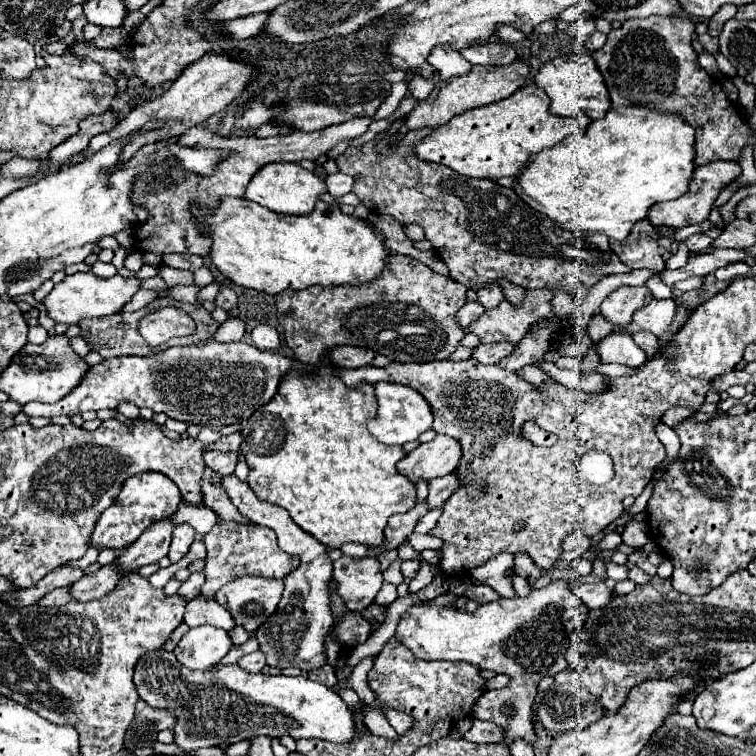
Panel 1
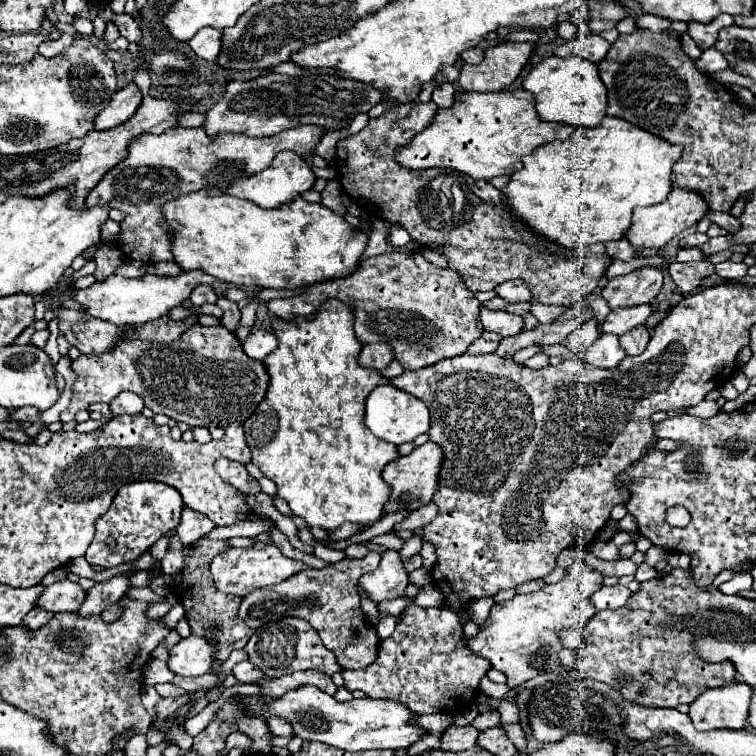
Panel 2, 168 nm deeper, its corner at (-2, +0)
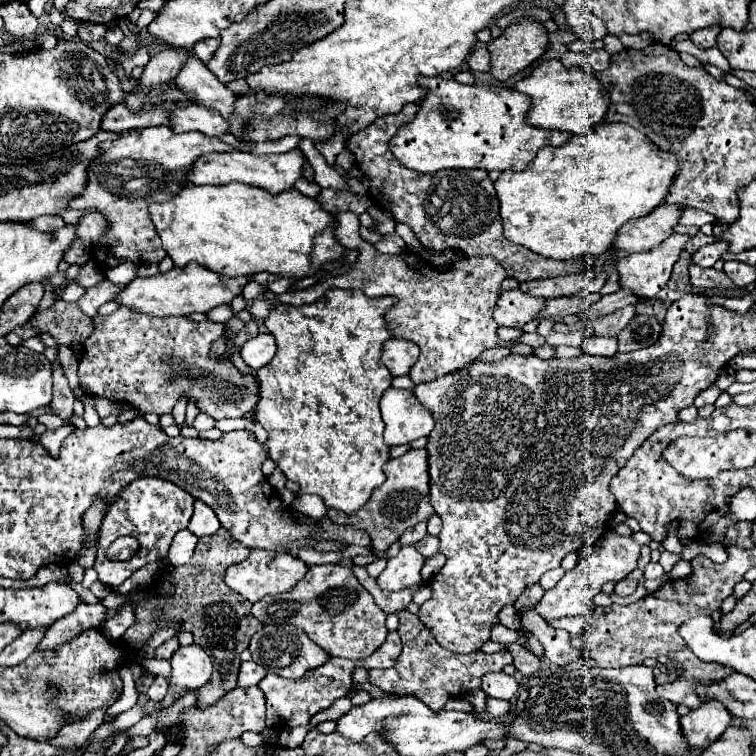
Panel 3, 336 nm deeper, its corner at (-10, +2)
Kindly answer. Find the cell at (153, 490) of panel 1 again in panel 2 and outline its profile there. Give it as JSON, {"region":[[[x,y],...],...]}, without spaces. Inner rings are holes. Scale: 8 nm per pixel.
{"region":[[[131,482],[123,486],[117,492],[111,508],[97,520],[95,538],[85,554],[87,562],[93,566],[111,568],[123,562],[137,560],[145,550],[153,546],[153,542],[157,542],[163,534],[169,534],[171,530],[177,528],[181,510],[183,500],[179,492],[163,482]],[[109,536],[115,538],[115,548],[107,544]]]}

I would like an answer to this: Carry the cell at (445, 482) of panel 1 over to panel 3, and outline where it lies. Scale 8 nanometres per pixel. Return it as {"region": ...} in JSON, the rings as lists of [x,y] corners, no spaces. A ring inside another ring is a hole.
{"region":[[[419,522],[417,526],[413,526],[411,530],[405,530],[399,538],[399,546],[407,546],[407,544],[415,544],[419,542],[423,536],[427,534],[427,522]]]}

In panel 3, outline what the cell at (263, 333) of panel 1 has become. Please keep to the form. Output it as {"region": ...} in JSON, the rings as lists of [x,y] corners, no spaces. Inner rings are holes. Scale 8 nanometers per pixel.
{"region":[[[269,332],[257,334],[255,338],[251,338],[243,344],[241,356],[247,366],[259,370],[261,366],[269,364],[271,358],[275,356],[275,338]]]}

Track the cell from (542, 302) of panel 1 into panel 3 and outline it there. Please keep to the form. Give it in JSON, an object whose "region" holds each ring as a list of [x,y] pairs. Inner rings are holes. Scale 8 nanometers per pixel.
{"region":[[[517,288],[517,290],[501,292],[493,318],[499,326],[523,328],[527,322],[535,320],[543,308],[545,308],[543,298],[535,298]]]}

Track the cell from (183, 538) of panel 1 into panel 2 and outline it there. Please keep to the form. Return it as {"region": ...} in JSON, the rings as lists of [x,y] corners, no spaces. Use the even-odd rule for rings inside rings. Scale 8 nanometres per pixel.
{"region":[[[185,508],[183,516],[181,516],[181,522],[179,522],[179,528],[175,532],[177,532],[179,540],[183,542],[183,546],[191,546],[193,542],[203,538],[213,528],[215,528],[215,524],[207,516],[199,514],[191,508]]]}

